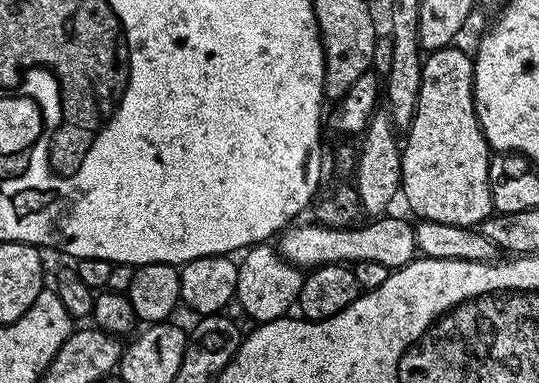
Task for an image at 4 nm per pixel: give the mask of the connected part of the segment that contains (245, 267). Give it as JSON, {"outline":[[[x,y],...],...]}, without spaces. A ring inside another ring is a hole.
{"outline":[[[270,243],[253,244],[241,258],[236,286],[237,304],[242,305],[243,314],[257,322],[269,323],[270,320],[283,318],[291,306],[299,300],[301,287],[304,284],[303,270],[289,262],[279,250]]]}

